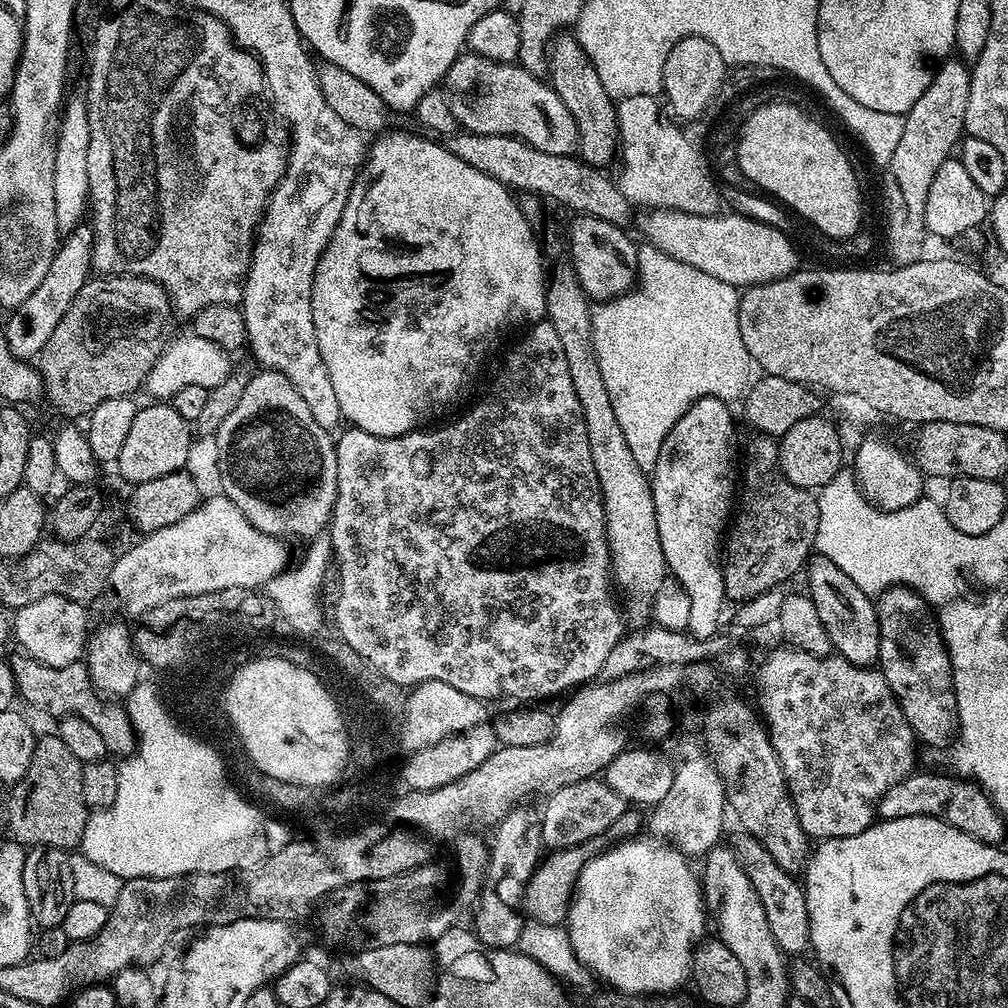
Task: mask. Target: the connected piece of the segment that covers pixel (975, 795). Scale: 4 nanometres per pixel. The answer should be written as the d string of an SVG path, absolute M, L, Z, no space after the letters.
M917 771L915 774L907 776L902 782L890 786L890 790L886 790L886 794L882 794L878 809L880 820L893 820L907 816L929 816L930 818L938 818L987 844L999 845L1001 843L1000 839L1004 836L1006 817L997 810L992 797L979 784L971 779L968 779L969 781L959 780L956 776L938 776L934 772L919 772Z

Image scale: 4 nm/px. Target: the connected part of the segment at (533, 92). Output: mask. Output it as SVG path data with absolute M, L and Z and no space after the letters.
M461 54L450 66L448 75L442 84L446 89L448 105L454 114L457 125L465 132L478 134L498 134L499 136L516 136L530 146L542 150L546 154L570 156L578 148L578 126L574 126L574 118L570 118L570 110L558 98L551 83L540 81L541 77L527 72L519 63L499 64L490 58L482 58L475 54Z

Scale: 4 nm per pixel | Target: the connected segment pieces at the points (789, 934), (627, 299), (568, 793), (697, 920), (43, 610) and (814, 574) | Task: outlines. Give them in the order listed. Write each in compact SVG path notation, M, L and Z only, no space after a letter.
M740 834L740 837L734 841L734 847L741 866L746 870L746 878L750 878L750 882L754 882L754 890L758 890L758 898L762 898L762 910L766 910L766 922L770 922L774 942L778 942L780 949L789 957L796 958L804 952L807 953L812 947L810 942L810 918L806 910L806 898L801 881L793 873L782 870L782 866L778 866L778 862L774 862L770 850L766 850L766 846L762 846L762 842L758 842L752 836Z
M644 246L639 249L639 288L640 292L617 296L592 308L592 341L618 426L622 426L622 434L626 434L638 466L651 474L666 434L674 430L674 422L678 422L694 402L707 396L725 402L739 401L746 392L744 372L753 371L754 361L742 342L738 322L741 293L734 286L718 282L718 278L710 278L710 274L702 274L702 270L694 270L694 266L686 266L686 262L678 262L678 258L670 258L670 254L657 248Z
M603 778L570 782L570 786L562 786L545 800L548 801L542 807L540 826L543 847L548 850L573 848L587 840L599 841L630 808L622 794L618 794L618 790L610 787Z
M629 838L613 843L612 848L597 851L592 859L586 862L582 874L576 879L576 894L572 903L568 905L568 918L566 929L570 942L573 944L574 954L580 959L580 963L589 973L597 972L605 980L609 989L620 994L627 994L633 998L664 998L669 994L676 994L680 987L690 980L692 975L692 953L696 951L697 944L705 939L704 927L710 924L710 916L704 913L705 893L702 891L702 880L699 875L692 873L689 857L685 856L679 848L660 838L652 840L640 840L641 838Z
M43 596L30 606L15 609L12 621L14 640L21 644L23 655L46 666L61 668L77 663L85 655L90 639L88 612L83 603L61 596Z
M813 559L807 565L807 572L807 595L814 602L814 610L818 610L818 618L822 618L822 626L830 638L835 655L846 658L859 668L873 667L880 658L880 631L873 597L858 590L858 585L850 582L850 577L842 574L842 570L838 570L838 566L829 560Z

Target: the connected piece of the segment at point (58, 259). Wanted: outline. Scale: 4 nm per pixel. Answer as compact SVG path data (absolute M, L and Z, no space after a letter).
M81 226L61 239L60 247L56 249L54 258L50 262L50 270L46 270L46 278L38 282L38 290L34 290L34 294L30 294L26 302L17 306L9 315L12 317L9 318L8 325L2 328L2 335L19 360L32 362L39 357L46 342L50 342L50 334L54 334L58 322L62 322L62 314L70 310L70 302L78 298L78 290L82 290L82 286L88 283L91 268L92 229Z

